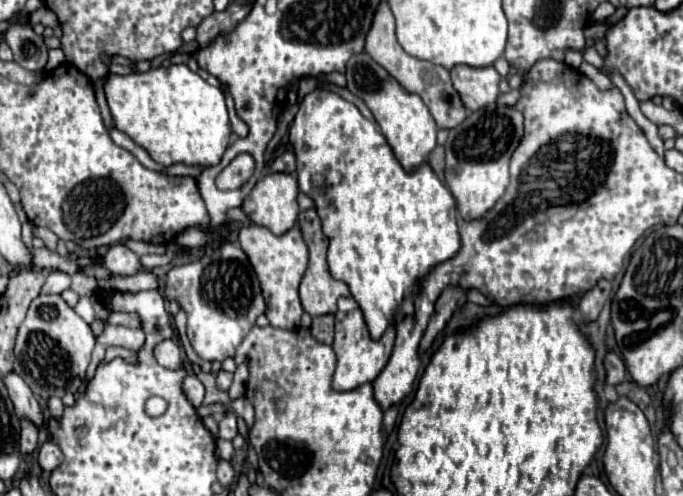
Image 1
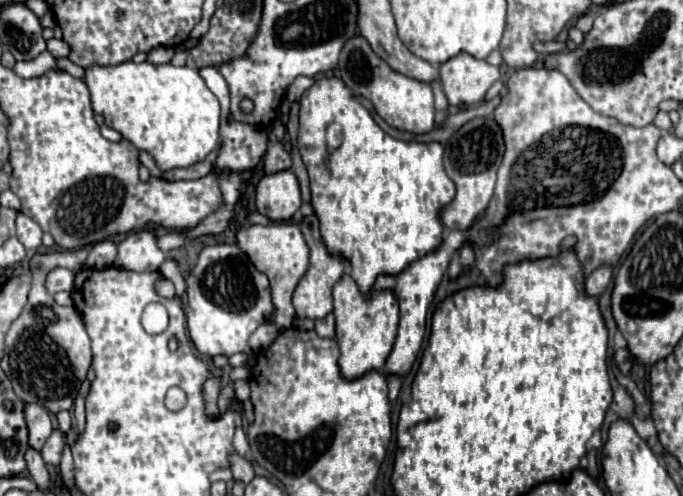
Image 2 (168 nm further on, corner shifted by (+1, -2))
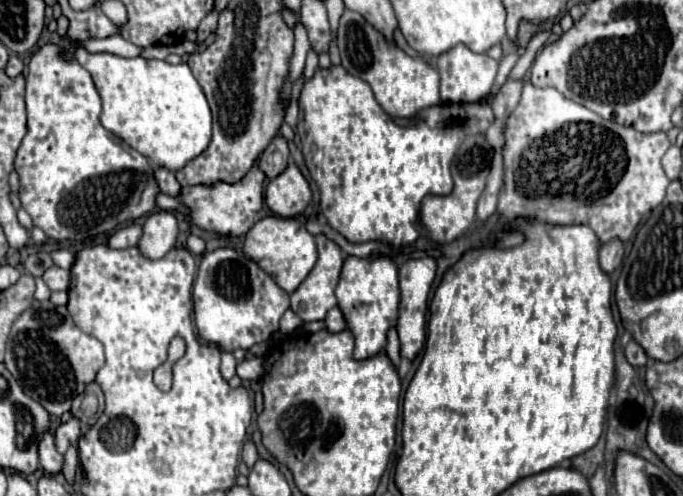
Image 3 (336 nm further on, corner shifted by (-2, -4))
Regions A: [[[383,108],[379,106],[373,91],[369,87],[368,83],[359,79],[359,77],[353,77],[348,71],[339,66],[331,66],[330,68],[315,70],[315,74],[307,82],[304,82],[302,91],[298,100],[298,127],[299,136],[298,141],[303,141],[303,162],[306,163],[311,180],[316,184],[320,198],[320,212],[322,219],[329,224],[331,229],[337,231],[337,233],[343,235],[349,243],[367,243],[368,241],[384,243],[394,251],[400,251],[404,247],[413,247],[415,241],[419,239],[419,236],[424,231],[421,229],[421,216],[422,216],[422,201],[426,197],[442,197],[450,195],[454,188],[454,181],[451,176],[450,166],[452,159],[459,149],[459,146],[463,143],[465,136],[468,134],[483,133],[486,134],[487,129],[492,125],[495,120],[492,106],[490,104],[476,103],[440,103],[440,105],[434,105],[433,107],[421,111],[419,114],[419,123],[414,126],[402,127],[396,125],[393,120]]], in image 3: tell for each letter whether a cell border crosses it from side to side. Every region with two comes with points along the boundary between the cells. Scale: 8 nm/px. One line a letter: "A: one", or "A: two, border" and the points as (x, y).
A: one

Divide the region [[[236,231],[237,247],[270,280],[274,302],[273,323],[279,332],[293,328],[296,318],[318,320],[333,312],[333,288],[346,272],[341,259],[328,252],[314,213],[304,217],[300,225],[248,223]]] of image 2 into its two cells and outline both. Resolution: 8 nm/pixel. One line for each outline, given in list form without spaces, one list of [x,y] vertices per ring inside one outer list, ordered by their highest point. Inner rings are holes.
[[[313,213],[304,217],[300,226],[304,240],[309,247],[309,267],[306,274],[300,279],[292,297],[292,306],[295,318],[318,320],[333,312],[333,288],[336,282],[346,274],[344,266],[339,257],[328,252],[325,241],[319,229],[319,220]]]
[[[247,224],[245,227],[236,229],[238,240],[235,239],[237,247],[240,247],[250,262],[261,273],[268,276],[272,288],[274,302],[273,323],[279,332],[293,328],[296,321],[294,307],[292,306],[293,293],[300,279],[306,274],[309,267],[310,251],[304,240],[302,230],[297,224]]]

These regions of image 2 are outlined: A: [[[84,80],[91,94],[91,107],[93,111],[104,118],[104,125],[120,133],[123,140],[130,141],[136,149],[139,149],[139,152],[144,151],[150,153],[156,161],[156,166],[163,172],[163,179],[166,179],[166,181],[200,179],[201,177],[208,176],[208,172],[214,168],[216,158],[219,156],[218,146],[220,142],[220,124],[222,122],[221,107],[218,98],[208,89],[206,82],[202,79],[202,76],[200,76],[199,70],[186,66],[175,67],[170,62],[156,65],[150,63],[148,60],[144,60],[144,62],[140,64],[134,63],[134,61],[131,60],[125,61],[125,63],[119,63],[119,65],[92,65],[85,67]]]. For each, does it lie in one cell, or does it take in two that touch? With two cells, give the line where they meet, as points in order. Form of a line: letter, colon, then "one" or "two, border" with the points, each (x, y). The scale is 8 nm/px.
A: two, border (217, 148), (214, 147), (201, 160), (193, 164), (163, 172)

